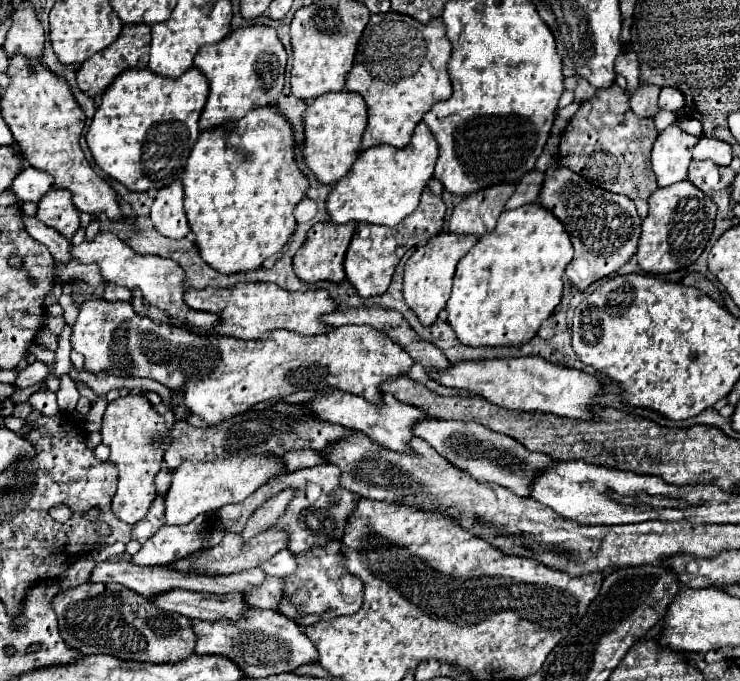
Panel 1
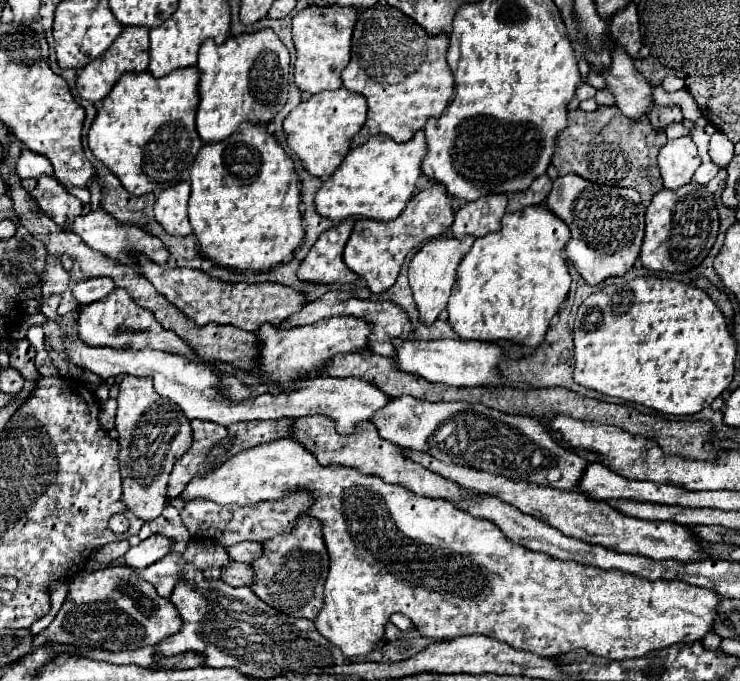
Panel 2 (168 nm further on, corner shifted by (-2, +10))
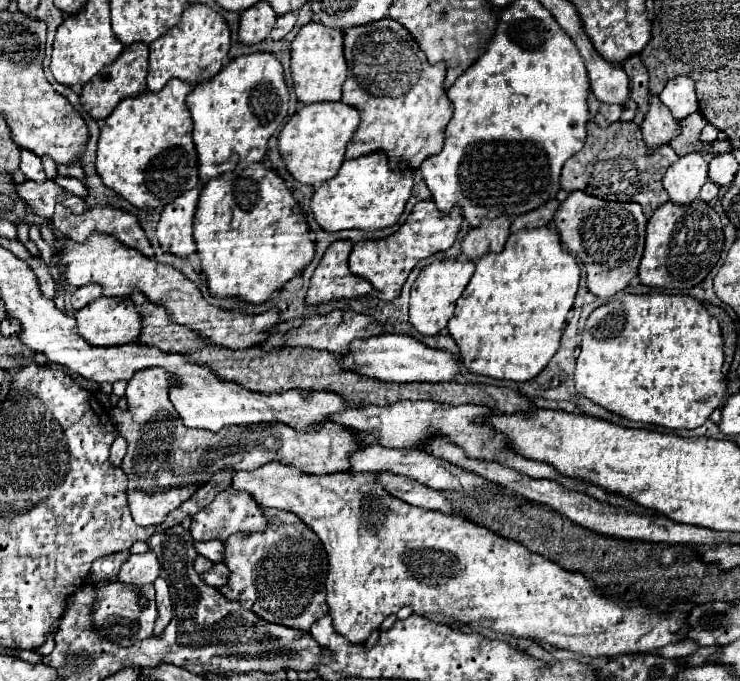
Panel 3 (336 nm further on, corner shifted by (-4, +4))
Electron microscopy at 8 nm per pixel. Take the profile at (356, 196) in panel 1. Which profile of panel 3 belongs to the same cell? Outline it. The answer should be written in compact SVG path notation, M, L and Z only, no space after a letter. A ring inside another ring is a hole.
M368 153L342 163L336 177L322 183L312 195L312 213L324 231L366 229L376 231L398 223L404 205L412 193L416 171L410 167L390 169L386 153Z

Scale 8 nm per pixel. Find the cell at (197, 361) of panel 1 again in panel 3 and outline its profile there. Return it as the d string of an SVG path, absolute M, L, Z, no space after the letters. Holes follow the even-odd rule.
M102 297L76 313L78 333L96 347L114 347L126 343L138 343L142 335L142 319L134 303L126 297Z

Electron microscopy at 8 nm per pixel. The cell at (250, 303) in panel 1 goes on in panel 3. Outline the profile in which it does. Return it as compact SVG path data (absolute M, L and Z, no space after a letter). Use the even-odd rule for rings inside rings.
M94 233L86 243L58 241L58 245L60 245L58 255L60 255L62 273L70 285L82 287L88 283L100 283L106 297L128 295L136 287L146 297L150 297L152 303L164 305L174 323L180 323L188 329L198 331L200 335L204 335L206 339L210 339L216 345L234 347L234 349L246 349L246 347L260 345L270 335L272 327L276 327L280 323L278 309L270 309L270 311L258 313L258 315L248 315L248 313L242 313L236 309L220 309L220 307L210 305L202 297L200 289L186 275L182 275L180 271L176 271L170 265L158 263L158 261L142 255L140 251L134 251L132 247L118 243L118 239L114 239L110 235Z

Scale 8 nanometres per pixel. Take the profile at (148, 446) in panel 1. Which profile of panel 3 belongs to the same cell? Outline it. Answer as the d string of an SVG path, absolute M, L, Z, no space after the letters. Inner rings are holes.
M152 367L152 369L138 371L126 387L128 409L122 411L116 407L112 411L112 423L118 427L118 433L128 441L128 451L126 451L126 457L122 459L122 471L128 475L128 503L130 503L130 511L132 511L136 525L158 527L160 523L164 523L166 515L174 511L176 507L180 507L180 503L184 503L194 493L194 487L198 487L198 483L206 483L206 479L210 479L210 475L222 467L234 467L236 471L240 469L252 471L252 469L266 465L268 461L280 461L286 465L300 467L302 471L312 473L312 475L330 475L338 471L350 471L348 459L352 453L356 453L362 447L358 439L346 427L332 423L332 421L324 423L320 431L308 431L308 433L296 431L286 423L224 427L218 433L202 431L202 429L188 429L168 399L168 381L170 381L170 375L162 369Z

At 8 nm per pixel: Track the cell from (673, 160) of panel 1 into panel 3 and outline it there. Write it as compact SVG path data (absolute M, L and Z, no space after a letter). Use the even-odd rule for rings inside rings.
M700 153L682 155L672 163L664 175L664 189L670 195L670 201L678 205L692 203L698 197L700 187L708 179L708 161Z

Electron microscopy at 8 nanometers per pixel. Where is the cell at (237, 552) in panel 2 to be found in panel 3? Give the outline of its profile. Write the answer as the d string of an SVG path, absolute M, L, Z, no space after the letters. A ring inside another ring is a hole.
M206 541L206 543L194 543L196 551L210 559L212 563L222 563L224 561L224 543L222 541Z

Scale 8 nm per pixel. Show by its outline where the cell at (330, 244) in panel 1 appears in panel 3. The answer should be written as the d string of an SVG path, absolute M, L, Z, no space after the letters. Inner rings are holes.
M334 241L324 257L320 259L314 275L310 279L310 287L306 293L306 303L326 303L332 299L350 299L370 293L370 283L362 277L356 277L348 269L348 255L352 251L352 241Z

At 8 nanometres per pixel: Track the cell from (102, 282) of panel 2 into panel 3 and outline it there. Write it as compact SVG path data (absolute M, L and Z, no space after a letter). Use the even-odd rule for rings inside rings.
M90 283L90 285L82 285L74 291L72 295L72 307L78 311L82 307L86 307L88 303L92 303L94 299L102 297L102 287L98 283Z

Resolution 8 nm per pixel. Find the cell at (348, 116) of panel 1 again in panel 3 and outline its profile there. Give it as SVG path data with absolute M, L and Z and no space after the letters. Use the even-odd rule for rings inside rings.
M320 101L302 107L280 131L278 147L288 171L294 175L296 181L304 185L320 185L332 179L342 161L346 143L352 139L354 131L358 129L360 115L354 107L342 101Z

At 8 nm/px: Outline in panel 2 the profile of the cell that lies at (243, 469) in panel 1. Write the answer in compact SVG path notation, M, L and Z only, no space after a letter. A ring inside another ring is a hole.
M276 439L234 455L206 477L194 477L184 489L182 499L192 501L202 497L224 505L252 505L258 501L278 501L294 491L312 495L314 505L308 515L322 523L322 535L330 555L324 607L314 623L346 657L376 651L374 647L378 639L384 637L384 625L390 621L390 615L402 613L412 619L422 635L434 641L488 635L540 657L554 657L582 647L592 655L624 661L642 657L654 649L666 649L674 643L700 641L712 631L716 607L722 599L712 589L684 581L648 581L622 571L604 571L524 549L524 545L516 545L504 537L490 521L476 519L450 501L416 497L416 493L402 485L384 483L376 475L360 475L356 469L338 465L322 467L316 457L294 439Z

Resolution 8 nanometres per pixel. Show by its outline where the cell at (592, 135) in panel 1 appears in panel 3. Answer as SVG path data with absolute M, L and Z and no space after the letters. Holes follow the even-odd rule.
M618 121L606 129L590 123L582 151L564 163L560 185L566 193L582 189L594 197L610 201L636 201L644 207L644 215L650 217L662 203L668 201L668 193L664 191L662 195L662 177L676 159L678 155L670 145L660 145L654 151L648 151L640 135L640 127L634 121Z

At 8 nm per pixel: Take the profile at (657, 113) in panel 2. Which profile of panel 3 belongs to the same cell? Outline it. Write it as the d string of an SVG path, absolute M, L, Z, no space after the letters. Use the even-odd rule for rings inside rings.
M698 111L688 115L686 119L678 121L678 135L670 139L670 147L676 151L676 155L684 155L684 153L692 153L692 151L704 153L706 143L698 141L698 135L704 125L706 125L706 119L702 119L702 115Z

